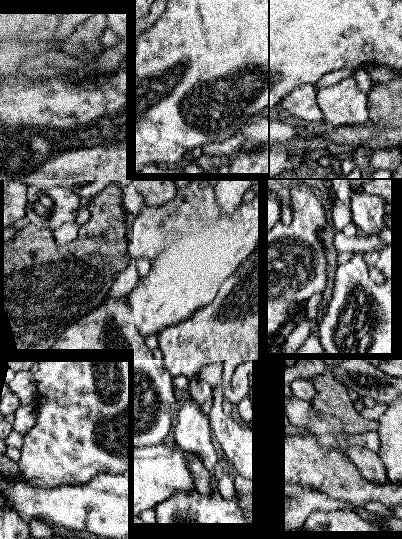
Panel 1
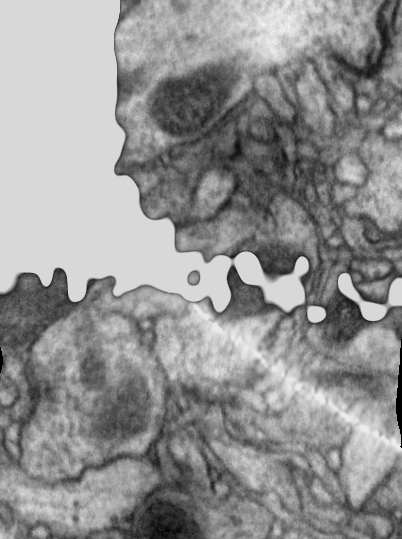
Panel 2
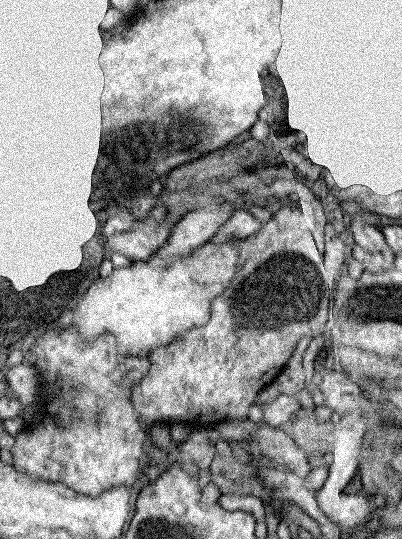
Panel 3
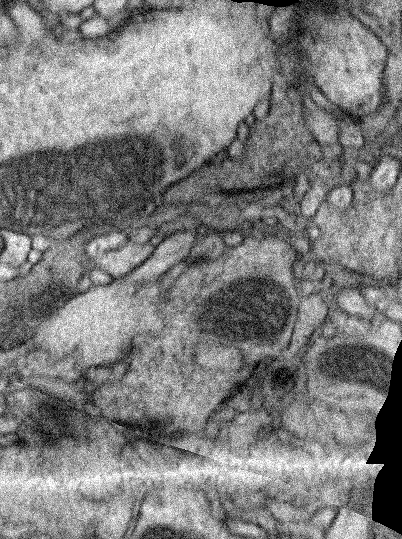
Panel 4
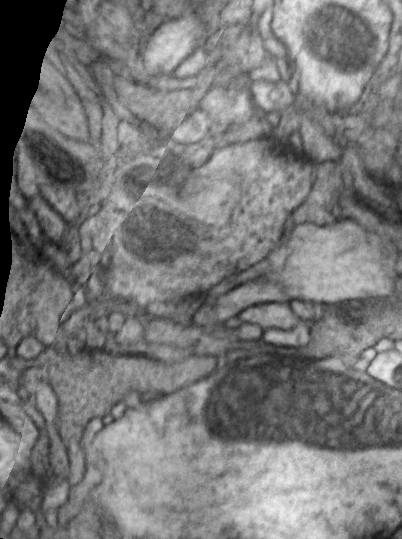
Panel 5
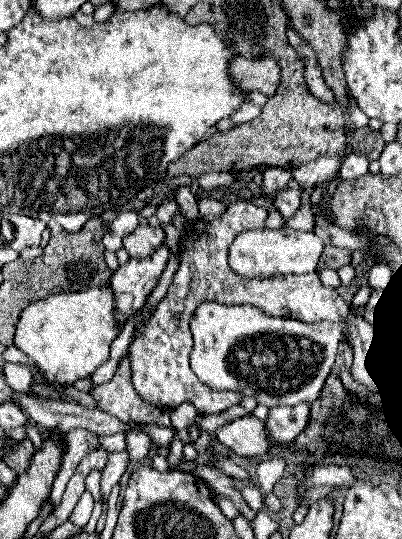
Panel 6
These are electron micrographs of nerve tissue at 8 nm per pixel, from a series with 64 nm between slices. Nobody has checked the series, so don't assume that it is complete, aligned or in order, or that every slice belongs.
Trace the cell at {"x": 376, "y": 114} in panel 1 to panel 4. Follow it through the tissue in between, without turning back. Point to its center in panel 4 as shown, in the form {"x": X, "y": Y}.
{"x": 323, "y": 126}

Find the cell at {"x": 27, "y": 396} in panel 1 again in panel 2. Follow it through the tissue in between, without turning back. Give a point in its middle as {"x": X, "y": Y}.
{"x": 12, "y": 366}

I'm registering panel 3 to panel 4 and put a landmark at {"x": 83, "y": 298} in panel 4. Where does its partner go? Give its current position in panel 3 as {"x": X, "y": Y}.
{"x": 108, "y": 279}

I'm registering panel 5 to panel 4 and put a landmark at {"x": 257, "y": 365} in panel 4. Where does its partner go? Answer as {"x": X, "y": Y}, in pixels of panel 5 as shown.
{"x": 166, "y": 182}

